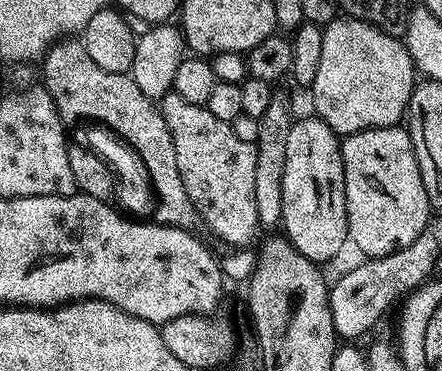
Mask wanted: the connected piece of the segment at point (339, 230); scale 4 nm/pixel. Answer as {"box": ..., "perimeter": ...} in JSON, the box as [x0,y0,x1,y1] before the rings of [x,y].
{"box":[281,119,348,260],"perimeter":[[[296,119],[285,142],[285,172],[281,174],[281,221],[286,239],[305,258],[331,260],[348,243],[347,199],[340,137],[323,120]]]}

